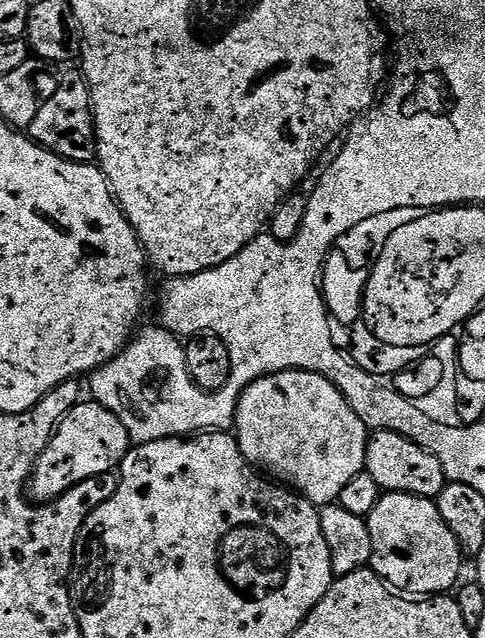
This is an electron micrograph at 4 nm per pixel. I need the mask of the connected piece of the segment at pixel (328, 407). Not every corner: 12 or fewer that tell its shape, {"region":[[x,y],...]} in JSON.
{"region":[[331,379],[248,385],[232,431],[319,509],[366,466],[367,424]]}

